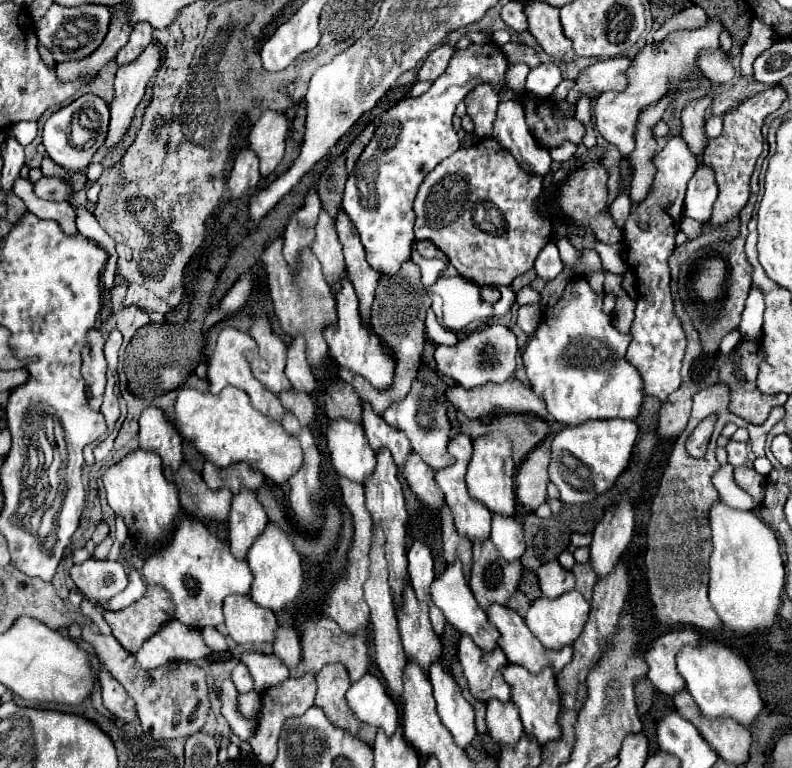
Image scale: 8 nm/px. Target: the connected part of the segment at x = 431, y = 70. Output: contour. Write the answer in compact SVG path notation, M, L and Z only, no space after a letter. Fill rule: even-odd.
M442 44L436 50L432 50L428 60L424 62L424 66L418 72L418 80L436 80L438 76L442 76L444 70L448 68L450 58L454 56L454 52L456 52L456 48L448 46L448 44Z

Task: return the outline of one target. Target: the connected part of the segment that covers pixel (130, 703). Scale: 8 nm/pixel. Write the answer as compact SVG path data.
M100 668L100 682L102 682L102 700L104 708L110 710L116 718L130 722L138 716L134 700L128 696L124 686L112 678L112 674L106 668Z

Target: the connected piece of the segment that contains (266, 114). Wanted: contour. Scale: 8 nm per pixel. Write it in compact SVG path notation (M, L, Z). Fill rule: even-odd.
M264 110L250 132L250 146L260 156L260 172L268 176L280 164L290 132L290 120L284 112Z

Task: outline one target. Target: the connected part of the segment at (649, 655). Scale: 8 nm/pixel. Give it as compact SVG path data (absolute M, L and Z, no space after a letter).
M672 630L668 634L658 636L652 646L646 650L644 660L648 664L648 680L664 694L674 696L684 688L684 678L676 670L676 654L684 644L698 644L700 632Z

